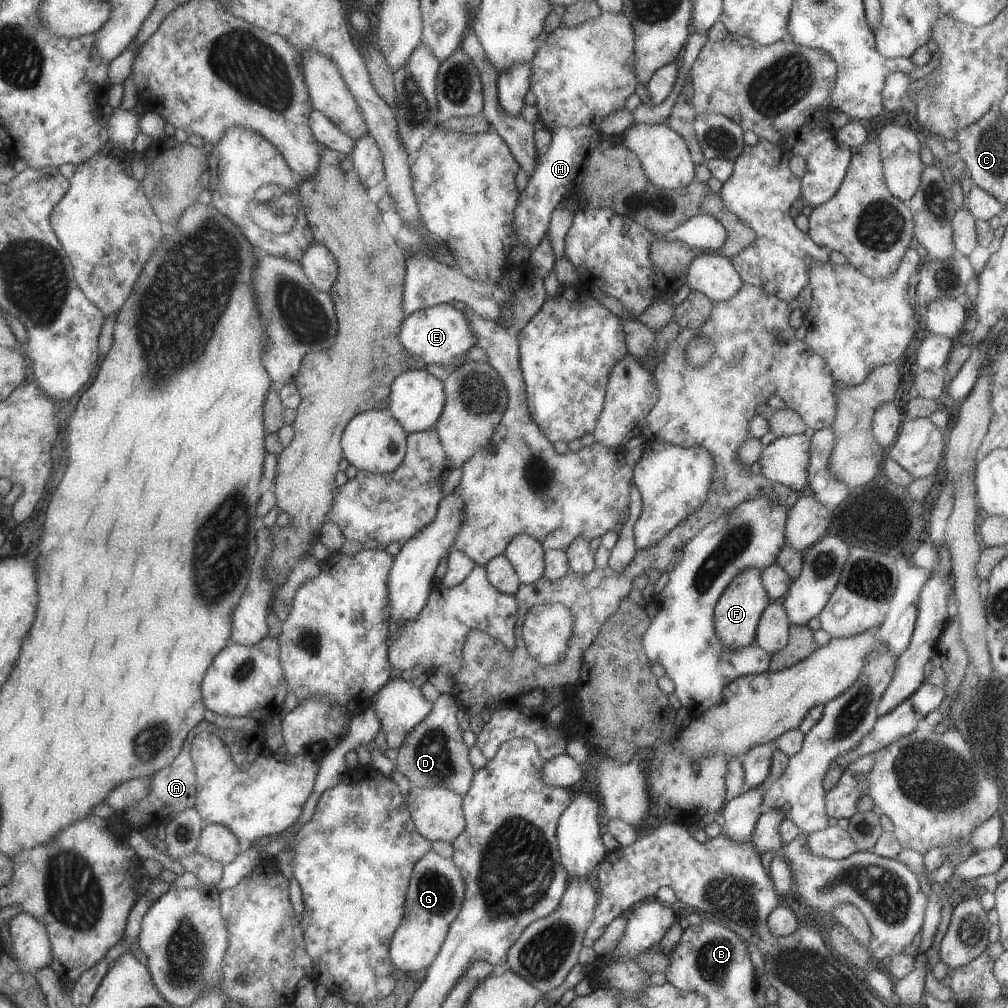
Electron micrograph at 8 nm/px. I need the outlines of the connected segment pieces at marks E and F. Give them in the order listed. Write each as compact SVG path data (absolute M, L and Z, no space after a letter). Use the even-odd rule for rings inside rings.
M441 303L410 314L404 320L400 341L410 353L421 357L427 364L448 366L453 372L467 362L465 354L477 346L477 334L464 311L453 308L450 303Z
M749 568L741 570L741 574L735 574L735 578L725 586L713 610L713 630L717 642L721 642L721 646L729 650L739 650L753 645L761 612L770 603L767 592L761 586L761 571Z

